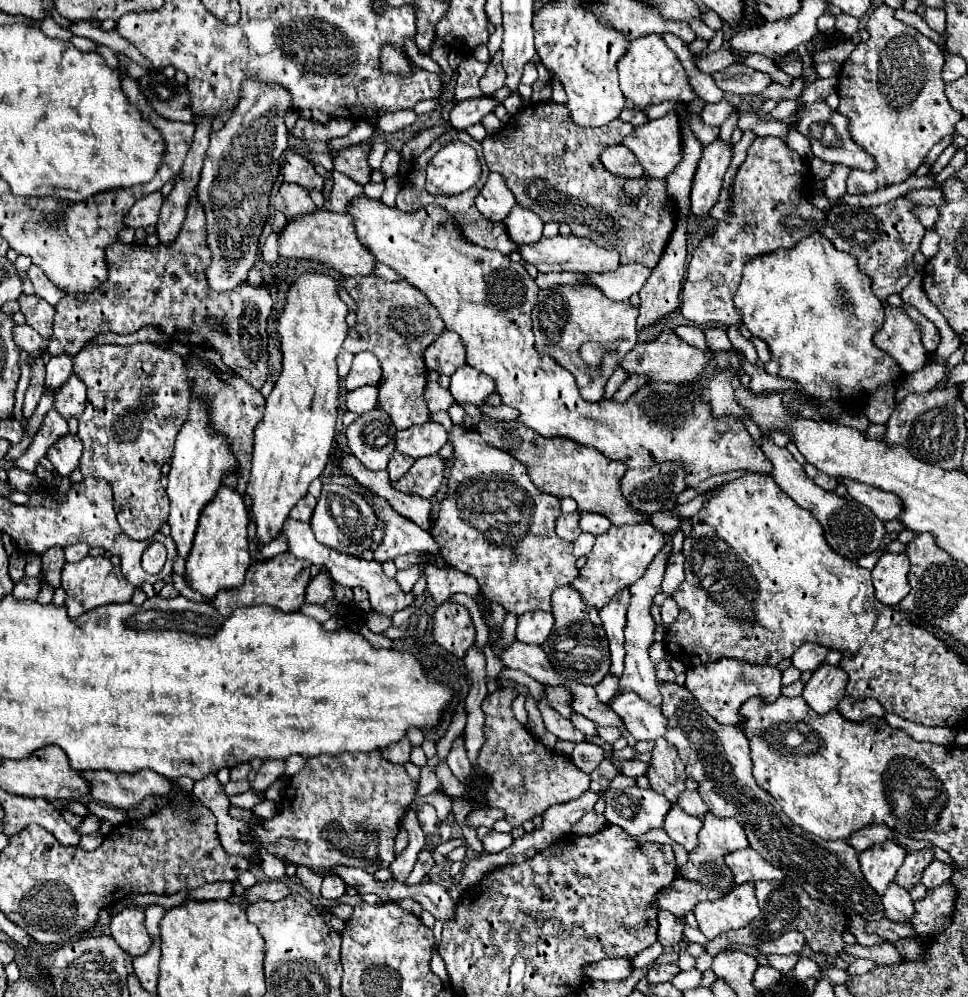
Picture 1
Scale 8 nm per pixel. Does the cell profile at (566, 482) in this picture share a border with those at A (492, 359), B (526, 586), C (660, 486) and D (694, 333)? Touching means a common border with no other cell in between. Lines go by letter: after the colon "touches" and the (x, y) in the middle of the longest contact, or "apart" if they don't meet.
A: touches (574, 441)
B: touches (520, 463)
C: touches (626, 500)
D: apart

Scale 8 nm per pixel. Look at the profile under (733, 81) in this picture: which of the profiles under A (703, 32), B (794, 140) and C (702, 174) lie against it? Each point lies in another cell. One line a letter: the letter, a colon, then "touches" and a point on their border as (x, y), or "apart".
A: apart
B: apart
C: apart

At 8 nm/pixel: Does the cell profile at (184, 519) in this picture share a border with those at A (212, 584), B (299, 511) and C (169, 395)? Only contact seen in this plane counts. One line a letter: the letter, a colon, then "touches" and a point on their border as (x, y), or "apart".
A: touches (198, 518)
B: apart
C: touches (179, 429)

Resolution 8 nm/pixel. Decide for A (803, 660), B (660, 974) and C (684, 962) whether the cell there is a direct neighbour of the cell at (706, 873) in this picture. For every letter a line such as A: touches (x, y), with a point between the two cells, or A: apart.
A: apart
B: apart
C: apart

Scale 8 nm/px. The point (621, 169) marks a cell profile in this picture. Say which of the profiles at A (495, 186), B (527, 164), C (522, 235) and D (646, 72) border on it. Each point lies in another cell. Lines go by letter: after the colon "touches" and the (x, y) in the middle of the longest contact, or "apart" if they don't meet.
A: apart
B: touches (613, 173)
C: apart
D: apart

